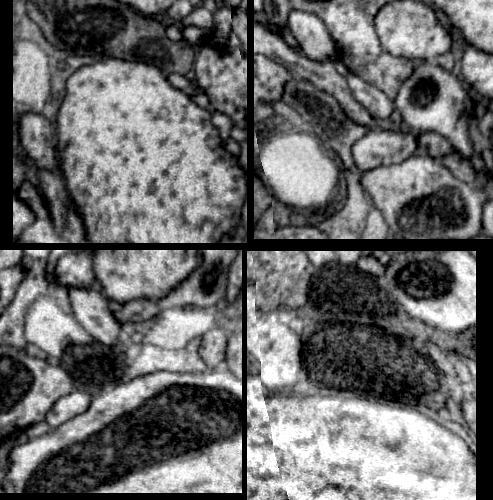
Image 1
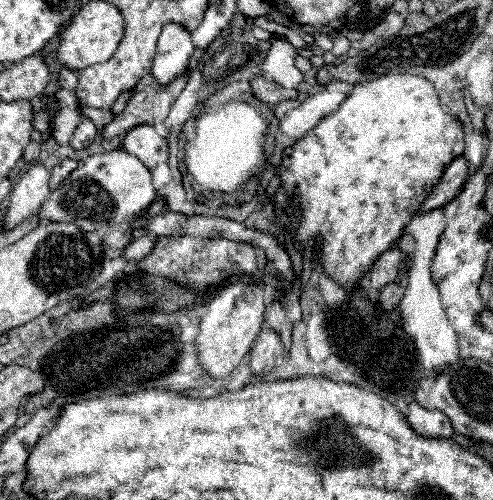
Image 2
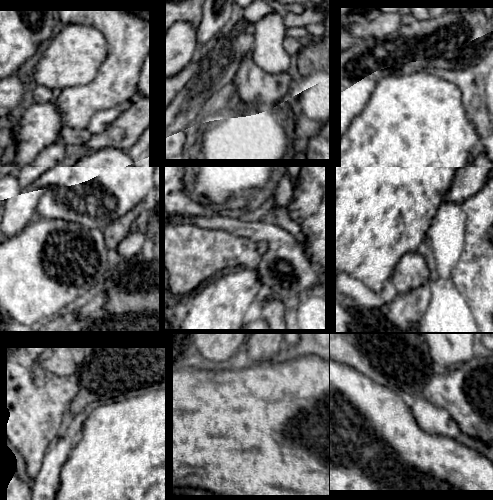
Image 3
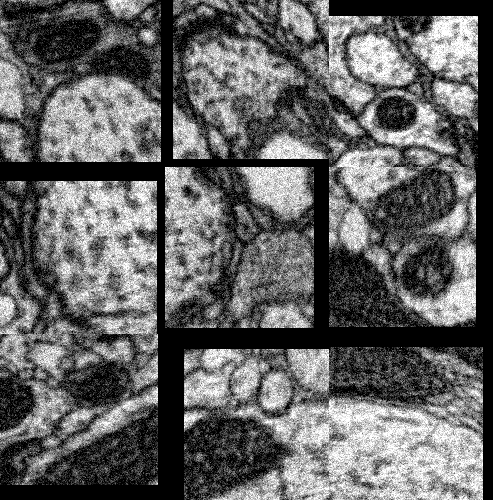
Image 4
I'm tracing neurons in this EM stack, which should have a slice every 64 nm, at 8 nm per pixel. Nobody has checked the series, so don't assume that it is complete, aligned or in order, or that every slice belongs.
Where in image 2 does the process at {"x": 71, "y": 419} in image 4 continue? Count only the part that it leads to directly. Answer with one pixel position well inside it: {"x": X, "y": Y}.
{"x": 425, "y": 423}

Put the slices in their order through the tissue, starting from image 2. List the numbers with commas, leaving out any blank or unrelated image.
2, 3, 1, 4

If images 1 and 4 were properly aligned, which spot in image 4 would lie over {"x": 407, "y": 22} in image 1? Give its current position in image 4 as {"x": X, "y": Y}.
{"x": 370, "y": 53}

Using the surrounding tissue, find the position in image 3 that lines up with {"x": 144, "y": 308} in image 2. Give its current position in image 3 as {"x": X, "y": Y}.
{"x": 144, "y": 299}

